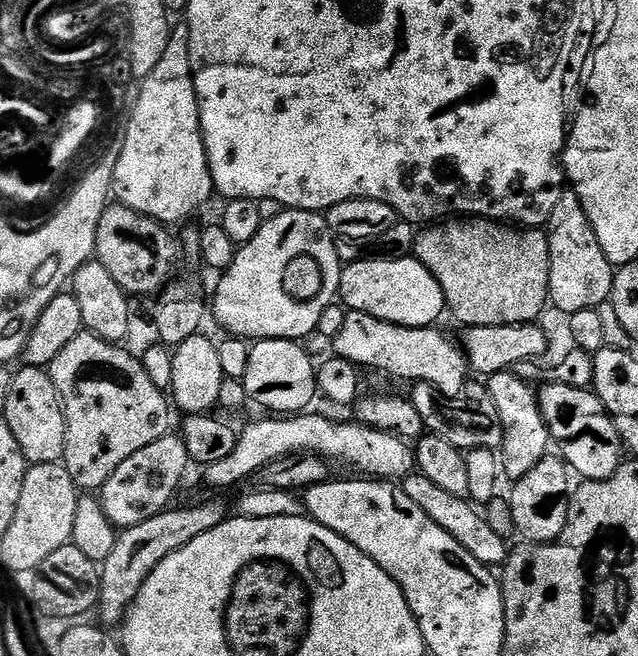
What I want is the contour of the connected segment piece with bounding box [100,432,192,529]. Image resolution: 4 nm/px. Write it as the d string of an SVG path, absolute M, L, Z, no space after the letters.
M172 432L138 450L118 466L100 490L100 501L107 517L116 527L125 529L164 511L171 505L191 464L183 437Z

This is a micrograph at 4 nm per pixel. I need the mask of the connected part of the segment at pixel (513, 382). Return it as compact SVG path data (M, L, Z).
M515 371L495 372L487 377L486 387L498 406L498 414L504 423L504 447L502 449L502 472L509 481L521 480L544 456L549 455L550 437L540 402L534 388L531 388Z

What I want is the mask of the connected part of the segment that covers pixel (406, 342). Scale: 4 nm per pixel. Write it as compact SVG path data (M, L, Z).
M349 311L346 322L342 324L342 330L331 337L331 351L344 360L359 366L361 369L374 368L378 372L386 372L390 376L397 376L407 382L423 382L434 386L444 396L459 396L463 393L470 380L470 365L464 349L459 343L456 344L444 332L439 332L439 327L430 328L407 328L390 322L382 322L365 312Z

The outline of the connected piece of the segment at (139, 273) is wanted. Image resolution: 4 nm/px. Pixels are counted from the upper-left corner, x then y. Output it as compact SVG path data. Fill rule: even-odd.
M119 202L109 203L98 224L95 259L99 260L106 270L110 270L114 282L122 290L136 296L155 297L163 288L167 288L177 275L176 267L182 261L182 248L171 236L169 229L138 210Z

